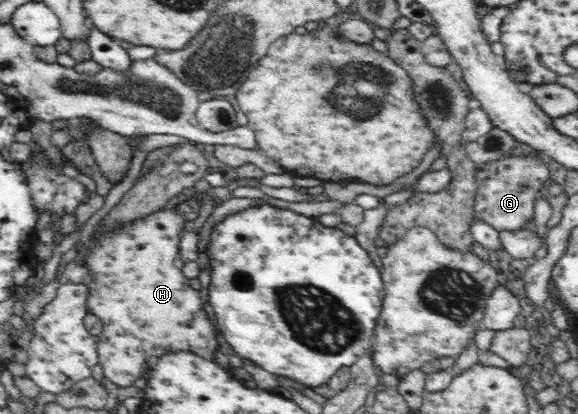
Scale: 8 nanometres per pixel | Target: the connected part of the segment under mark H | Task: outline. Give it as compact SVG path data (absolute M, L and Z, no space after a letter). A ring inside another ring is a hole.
M159 209L147 218L129 222L121 228L113 228L103 238L97 239L88 250L84 267L93 274L88 286L88 313L102 320L103 330L98 337L98 364L103 367L104 376L119 387L140 384L145 372L143 362L151 356L185 350L203 356L215 358L219 342L215 342L216 329L211 318L203 309L199 292L189 286L189 279L183 274L184 264L179 253L180 235L186 220L174 209Z

